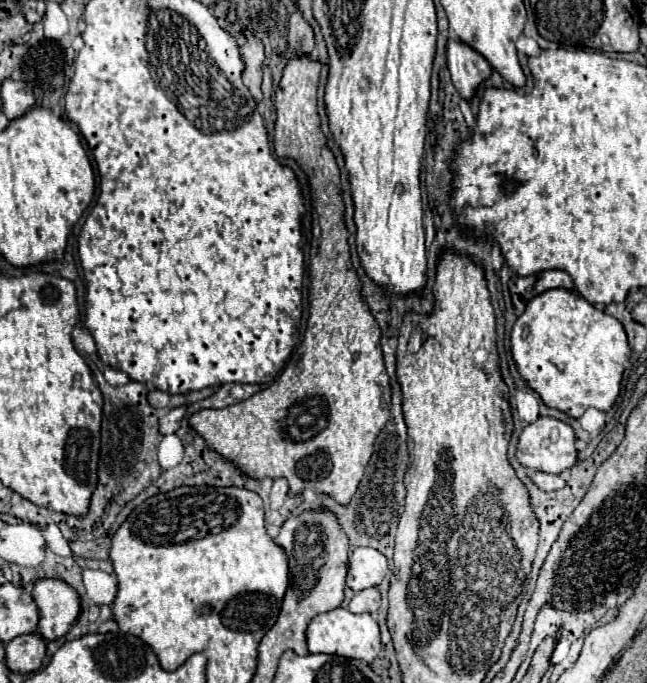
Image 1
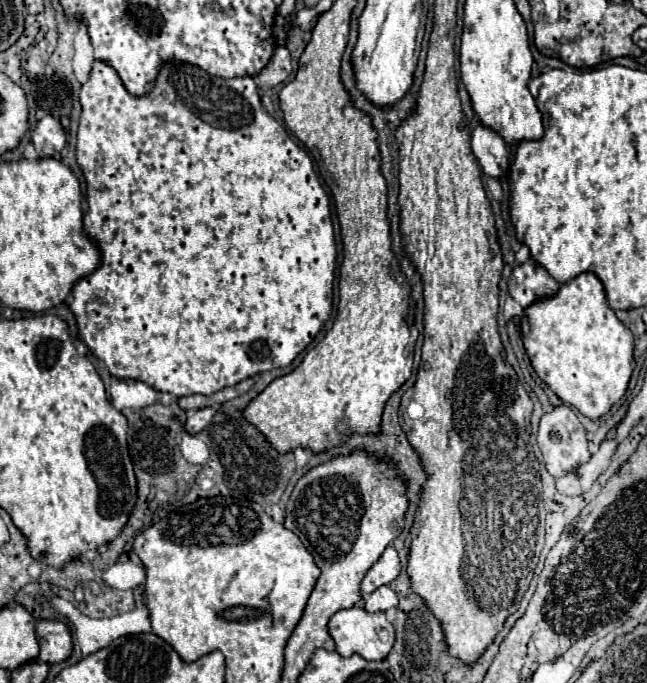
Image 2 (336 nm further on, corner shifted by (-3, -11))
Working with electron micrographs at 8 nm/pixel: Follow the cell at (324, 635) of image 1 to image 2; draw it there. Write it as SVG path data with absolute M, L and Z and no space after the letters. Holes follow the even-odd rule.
M362 607L342 609L330 617L328 629L330 629L332 639L336 641L336 651L344 657L358 653L368 661L382 661L382 659L386 659L386 655L390 653L390 649L394 645L394 627L388 621L386 613L382 613L382 611L368 613Z

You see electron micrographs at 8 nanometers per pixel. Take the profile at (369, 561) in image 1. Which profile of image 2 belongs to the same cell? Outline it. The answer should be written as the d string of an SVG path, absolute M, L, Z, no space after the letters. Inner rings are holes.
M390 545L382 553L382 557L376 561L376 565L364 575L362 593L368 595L382 585L390 585L398 575L400 575L400 559L398 559L396 549Z

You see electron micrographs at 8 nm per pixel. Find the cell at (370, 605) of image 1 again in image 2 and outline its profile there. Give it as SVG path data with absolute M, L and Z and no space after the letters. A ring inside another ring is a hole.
M384 585L384 587L378 587L374 593L370 593L368 597L366 597L366 601L364 601L364 607L366 607L366 611L370 611L370 613L376 613L376 611L388 611L388 609L392 609L392 607L396 607L398 605L398 597L396 597L396 593L388 587L388 585Z

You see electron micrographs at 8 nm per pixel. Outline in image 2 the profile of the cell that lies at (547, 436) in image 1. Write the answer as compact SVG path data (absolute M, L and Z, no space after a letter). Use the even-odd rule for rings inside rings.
M560 405L554 411L542 415L540 429L538 429L538 445L540 445L540 451L544 455L546 469L548 469L548 473L552 477L562 477L568 471L576 469L578 465L582 465L582 463L586 463L590 459L586 429L578 421L576 413L566 405Z

